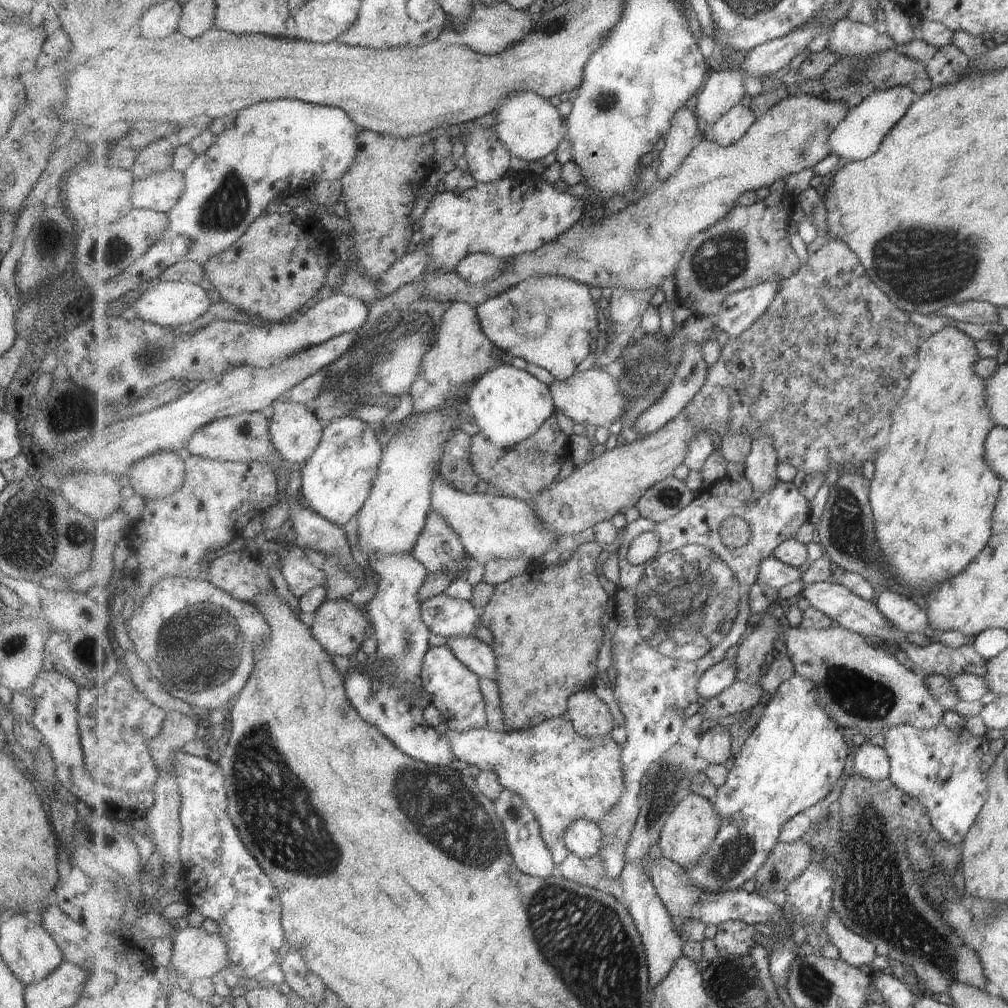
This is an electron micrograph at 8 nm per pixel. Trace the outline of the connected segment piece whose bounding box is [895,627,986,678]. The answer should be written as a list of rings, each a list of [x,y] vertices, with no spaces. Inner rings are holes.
[[[897,627],[897,649],[905,652],[913,670],[921,670],[926,675],[952,677],[959,673],[971,673],[981,677],[984,675],[985,660],[981,658],[969,641],[961,647],[952,649],[941,643],[931,643],[924,647],[909,643]]]

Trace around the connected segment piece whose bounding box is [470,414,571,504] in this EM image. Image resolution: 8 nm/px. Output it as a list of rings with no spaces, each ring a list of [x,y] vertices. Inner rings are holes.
[[[555,414],[535,433],[512,449],[496,447],[483,433],[472,436],[470,461],[477,474],[489,484],[494,484],[503,496],[521,499],[533,504],[536,496],[555,481],[563,464],[570,458],[569,435],[561,428]]]

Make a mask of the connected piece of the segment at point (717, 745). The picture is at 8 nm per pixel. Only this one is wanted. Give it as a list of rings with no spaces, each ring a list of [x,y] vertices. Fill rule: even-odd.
[[[710,724],[708,730],[701,736],[697,754],[711,765],[732,764],[731,736],[729,728]]]

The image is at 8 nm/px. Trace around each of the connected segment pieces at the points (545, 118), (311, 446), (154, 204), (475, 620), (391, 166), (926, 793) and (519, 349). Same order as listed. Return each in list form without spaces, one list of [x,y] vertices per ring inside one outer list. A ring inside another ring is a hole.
[[[522,91],[508,98],[496,111],[497,119],[492,126],[496,128],[500,141],[504,143],[513,157],[528,162],[543,161],[545,156],[555,152],[560,142],[567,138],[567,126],[557,107],[549,99],[532,91]]]
[[[275,401],[270,421],[273,444],[292,468],[302,467],[316,452],[324,426],[314,410],[293,401]]]
[[[171,168],[142,181],[135,180],[132,199],[137,209],[151,209],[167,215],[183,198],[185,191],[184,173]]]
[[[447,593],[422,602],[423,622],[433,634],[445,640],[459,635],[475,635],[479,622],[483,625],[482,614],[483,610],[475,608],[471,601],[454,599]]]
[[[363,130],[359,134],[359,153],[353,168],[342,178],[344,186],[345,204],[348,208],[346,219],[351,224],[352,241],[354,242],[355,264],[363,270],[363,274],[369,275],[378,281],[383,273],[394,265],[400,258],[407,254],[411,230],[411,212],[415,206],[416,196],[423,189],[432,172],[433,156],[435,156],[435,142],[429,133],[418,137],[398,139],[389,135],[380,135],[373,131]]]
[[[939,722],[930,726],[929,728],[919,728],[914,727],[913,725],[903,724],[897,725],[891,728],[887,728],[884,732],[884,745],[886,755],[888,756],[888,761],[890,764],[890,769],[888,772],[888,777],[892,779],[892,782],[895,786],[900,787],[902,791],[906,795],[911,796],[911,798],[915,799],[923,808],[925,808],[925,812],[929,818],[929,822],[932,823],[932,826],[940,833],[941,838],[944,838],[948,843],[959,845],[961,840],[963,840],[963,836],[967,830],[969,830],[969,826],[973,824],[973,820],[975,820],[975,816],[977,816],[977,812],[981,810],[981,806],[983,806],[983,802],[985,802],[985,794],[987,794],[987,773],[990,770],[992,764],[994,763],[994,758],[996,757],[991,751],[989,751],[989,741],[983,735],[983,738],[974,737],[969,733],[969,730],[965,727],[955,727],[954,729],[950,729],[945,726],[943,722]]]
[[[561,276],[531,277],[477,305],[476,311],[484,333],[499,349],[544,368],[555,380],[566,381],[604,338],[597,318],[599,306],[589,288]]]

